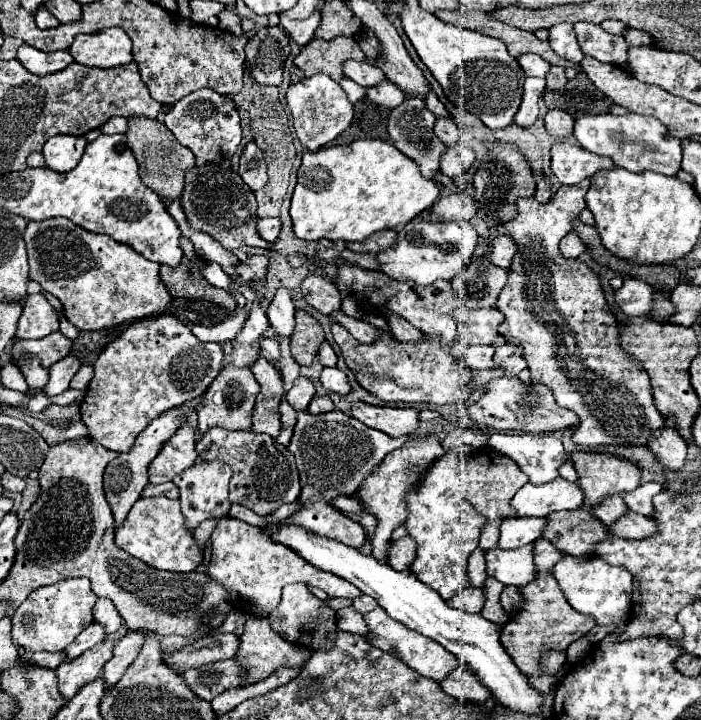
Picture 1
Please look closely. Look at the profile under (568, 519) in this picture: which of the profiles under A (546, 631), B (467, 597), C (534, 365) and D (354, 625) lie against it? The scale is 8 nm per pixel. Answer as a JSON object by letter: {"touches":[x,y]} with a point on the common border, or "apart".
{"A":{"touches":[553,545]},"B":"apart","C":"apart","D":"apart"}

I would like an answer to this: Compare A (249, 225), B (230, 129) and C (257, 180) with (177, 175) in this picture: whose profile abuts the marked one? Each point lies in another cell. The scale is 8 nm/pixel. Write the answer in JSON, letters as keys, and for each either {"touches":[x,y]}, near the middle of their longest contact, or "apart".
{"A":{"touches":[184,177]},"B":{"touches":[178,142]},"C":"apart"}

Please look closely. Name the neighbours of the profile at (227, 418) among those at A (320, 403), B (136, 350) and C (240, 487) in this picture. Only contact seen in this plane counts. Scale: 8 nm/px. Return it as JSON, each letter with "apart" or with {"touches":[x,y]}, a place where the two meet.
{"A":"apart","B":{"touches":[214,378]},"C":{"touches":[224,428]}}

